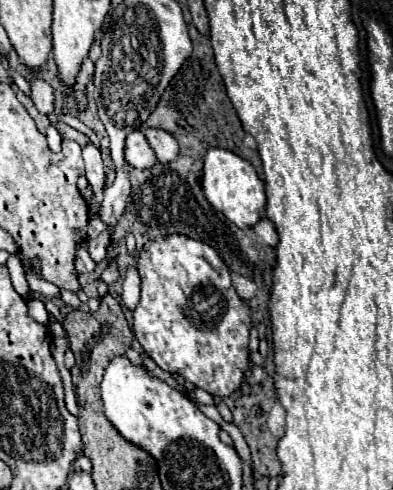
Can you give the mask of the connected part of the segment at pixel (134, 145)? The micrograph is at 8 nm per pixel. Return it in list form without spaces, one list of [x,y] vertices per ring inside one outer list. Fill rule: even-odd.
[[[134,131],[134,133],[128,135],[124,157],[136,169],[150,169],[152,165],[158,163],[156,155],[152,153],[152,147],[148,145],[148,141],[146,141],[142,131]]]

